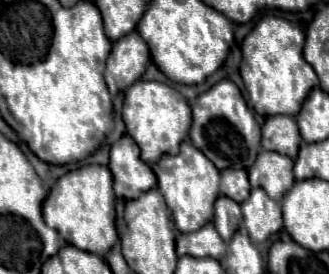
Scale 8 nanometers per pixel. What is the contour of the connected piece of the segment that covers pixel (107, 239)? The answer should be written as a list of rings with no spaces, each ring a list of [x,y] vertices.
[[[85,165],[59,177],[43,203],[43,219],[51,229],[57,229],[63,241],[61,247],[75,245],[77,249],[105,257],[117,243],[112,173],[105,165]]]

